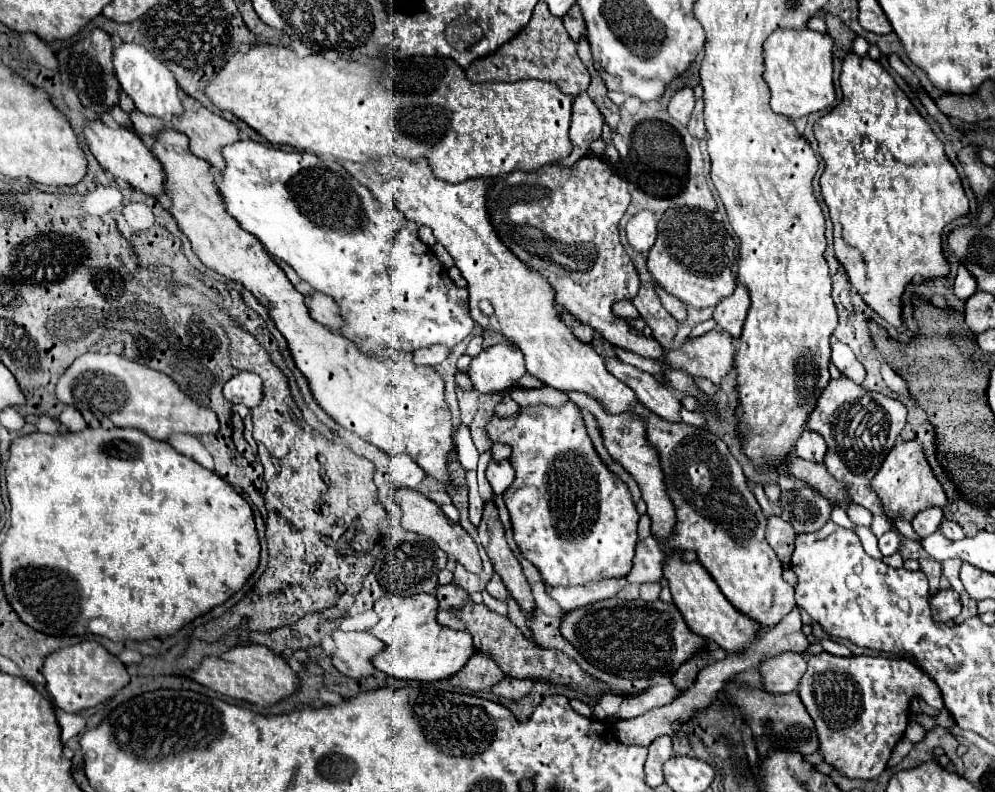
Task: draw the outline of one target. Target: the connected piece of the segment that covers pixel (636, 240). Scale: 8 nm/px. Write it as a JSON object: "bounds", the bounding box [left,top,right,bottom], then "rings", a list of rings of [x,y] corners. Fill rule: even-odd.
{"bounds":[627,210,657,254],"rings":[[[643,210],[639,214],[635,214],[629,222],[627,222],[627,240],[633,246],[633,250],[645,254],[649,252],[649,246],[653,246],[655,236],[657,236],[657,220],[655,214],[649,210]]]}

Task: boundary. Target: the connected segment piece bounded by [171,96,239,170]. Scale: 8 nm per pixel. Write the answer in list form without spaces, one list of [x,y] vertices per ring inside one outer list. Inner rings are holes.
[[[191,96],[183,100],[183,106],[185,114],[171,120],[173,128],[189,138],[189,148],[195,156],[207,160],[215,170],[225,170],[221,146],[237,142],[239,128],[233,122],[225,120],[223,116],[213,114]]]

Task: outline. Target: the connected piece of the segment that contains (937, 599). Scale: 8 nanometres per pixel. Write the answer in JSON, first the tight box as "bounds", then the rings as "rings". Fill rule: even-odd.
{"bounds":[931,588,961,622],"rings":[[[953,588],[939,590],[931,598],[931,612],[933,612],[933,620],[935,622],[951,622],[961,612],[959,594]]]}

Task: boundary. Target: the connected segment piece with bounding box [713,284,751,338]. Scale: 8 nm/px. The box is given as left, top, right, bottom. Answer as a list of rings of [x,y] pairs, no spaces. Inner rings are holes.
[[[737,286],[735,292],[727,298],[723,298],[713,312],[713,318],[717,320],[717,324],[731,336],[731,338],[739,338],[741,330],[743,330],[743,322],[749,310],[749,294],[745,290],[745,286]]]

